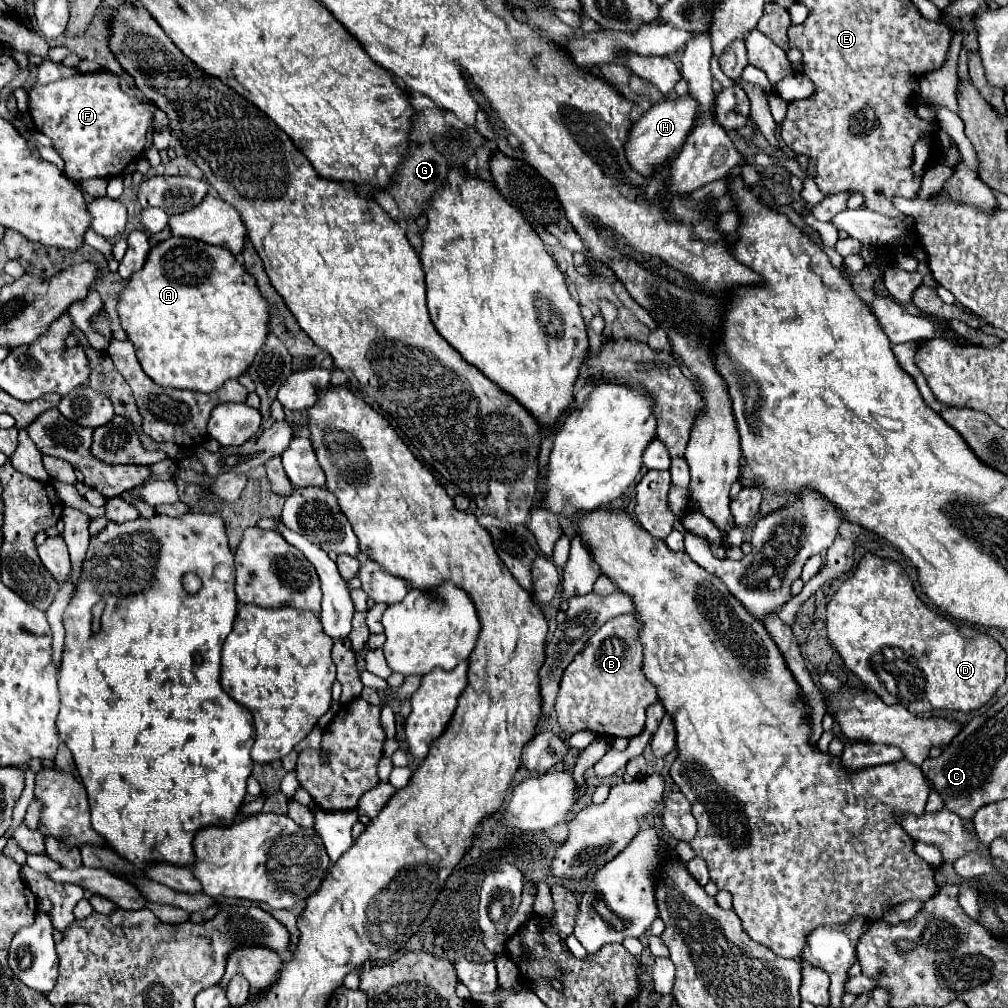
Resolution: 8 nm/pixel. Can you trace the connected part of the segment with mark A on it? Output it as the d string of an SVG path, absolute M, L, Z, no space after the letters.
M170 237L150 249L142 271L134 273L126 283L118 301L118 315L122 329L136 347L136 357L144 373L156 385L214 393L228 379L238 379L246 373L254 355L266 343L270 305L262 297L256 279L226 247L206 245L188 237Z

